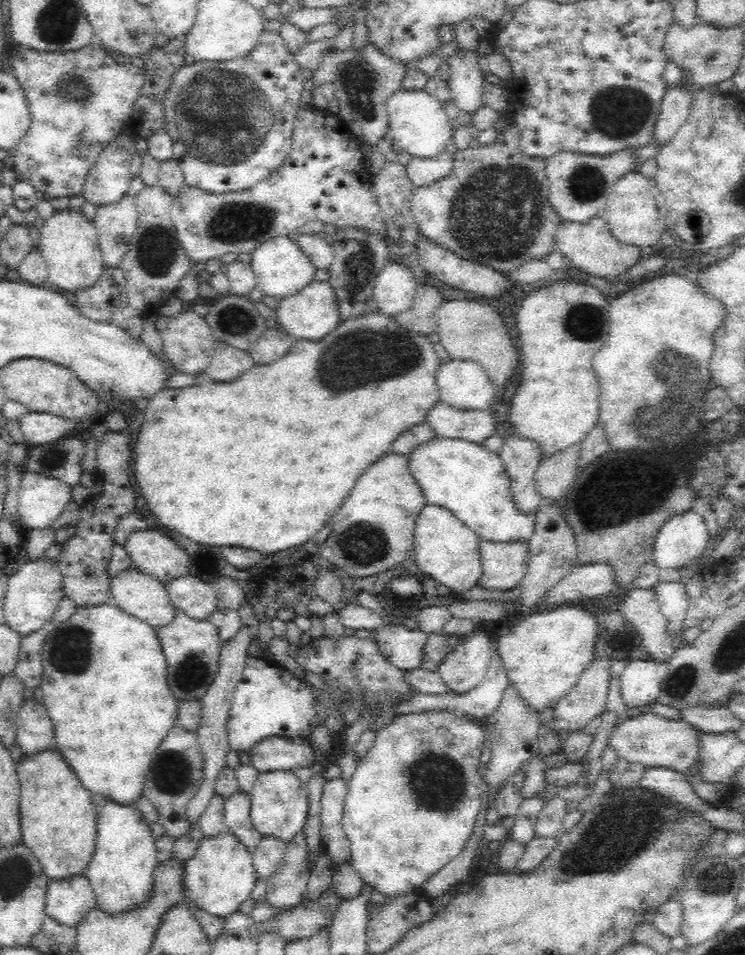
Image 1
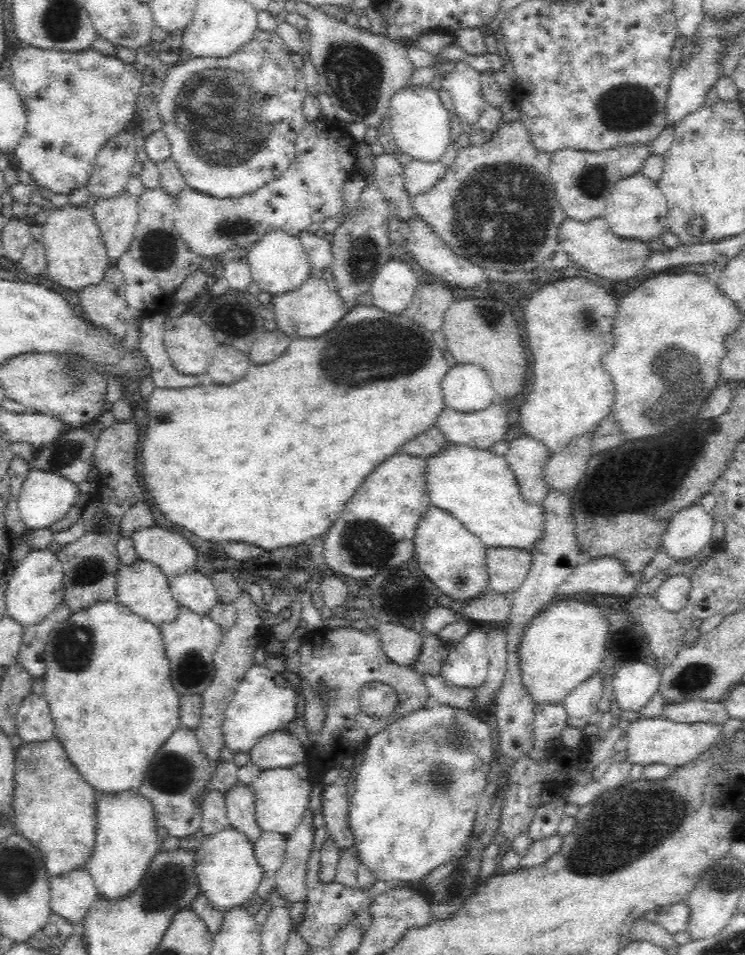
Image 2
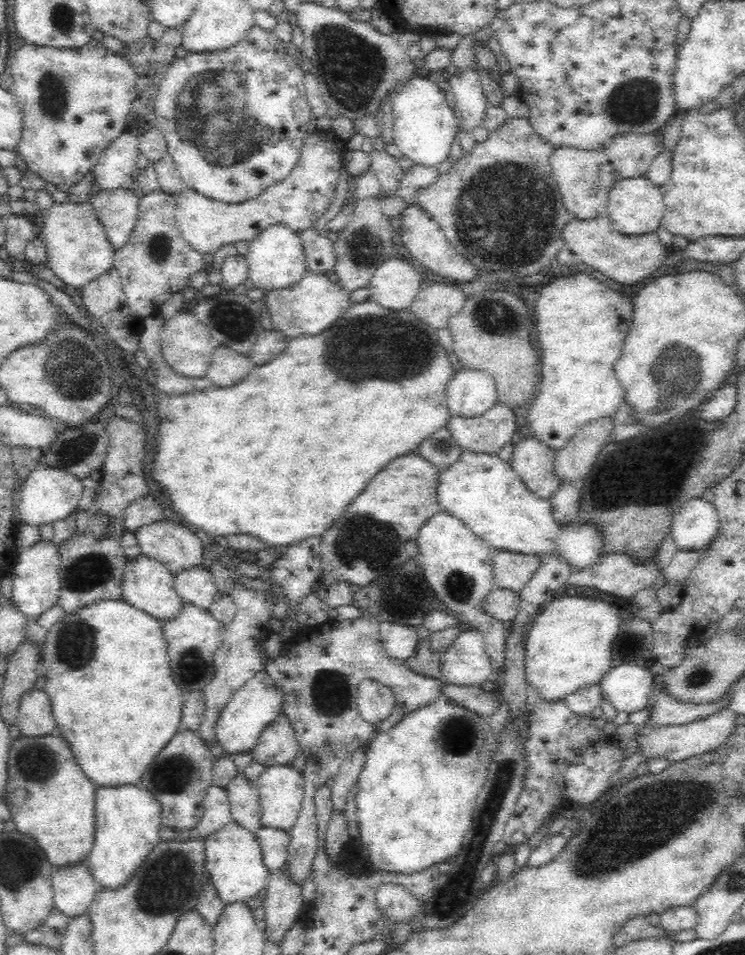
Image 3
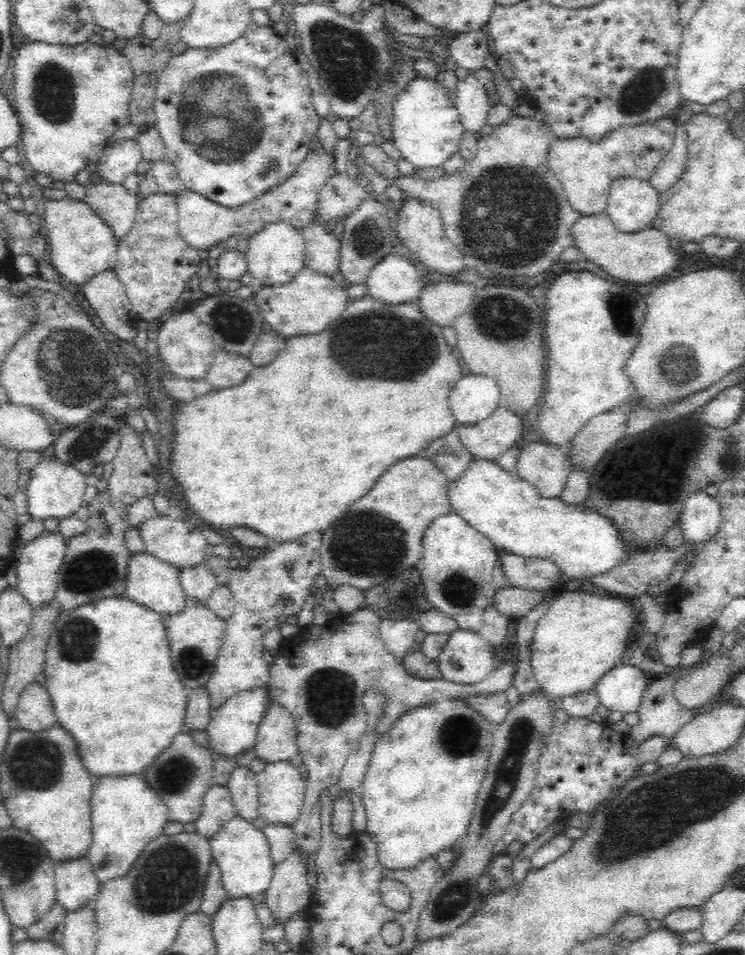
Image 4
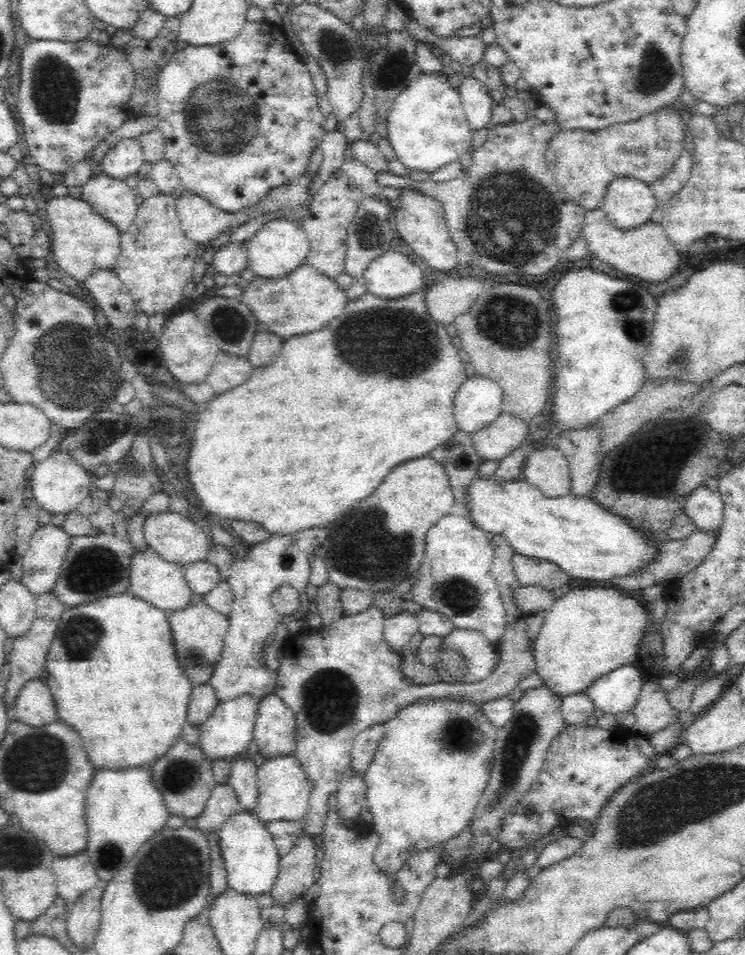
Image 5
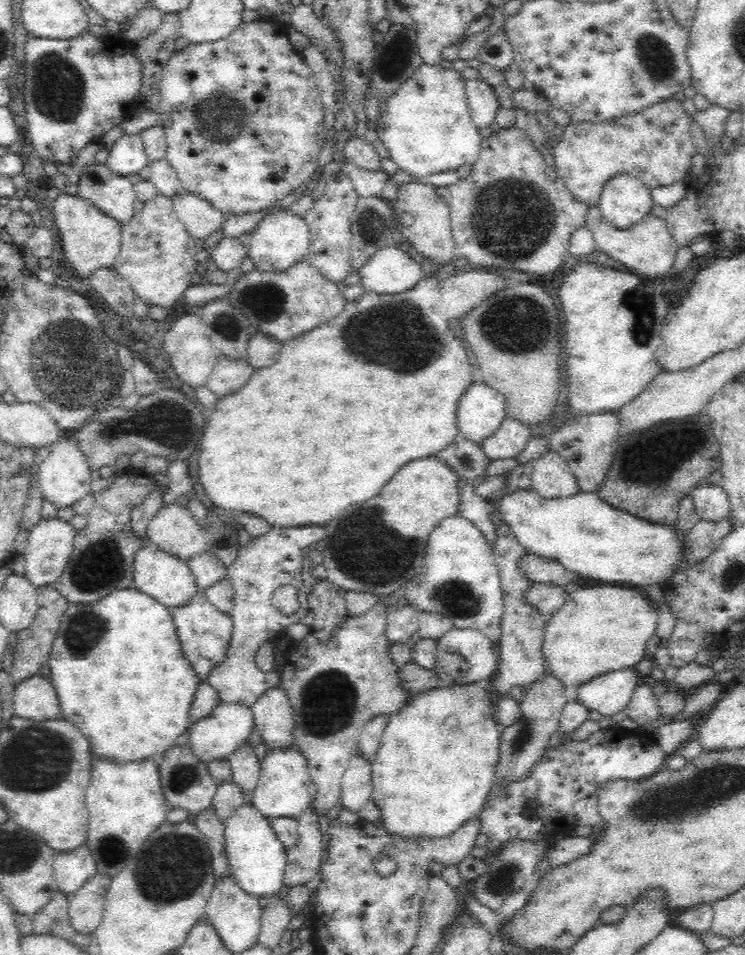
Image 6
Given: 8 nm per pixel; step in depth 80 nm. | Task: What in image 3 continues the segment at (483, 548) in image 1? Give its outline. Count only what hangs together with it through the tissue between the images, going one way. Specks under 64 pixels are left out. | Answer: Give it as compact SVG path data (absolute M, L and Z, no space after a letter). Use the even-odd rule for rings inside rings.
M494 549L491 557L493 585L498 590L517 592L537 570L537 554Z

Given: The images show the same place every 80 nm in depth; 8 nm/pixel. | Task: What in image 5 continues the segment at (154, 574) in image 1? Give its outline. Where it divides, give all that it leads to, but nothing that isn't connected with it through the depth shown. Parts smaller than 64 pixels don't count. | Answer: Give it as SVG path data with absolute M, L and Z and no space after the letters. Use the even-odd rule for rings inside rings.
M166 511L144 518L142 532L148 549L172 564L184 567L196 562L204 562L209 553L210 540L202 530L194 524L193 518L186 518L174 511Z

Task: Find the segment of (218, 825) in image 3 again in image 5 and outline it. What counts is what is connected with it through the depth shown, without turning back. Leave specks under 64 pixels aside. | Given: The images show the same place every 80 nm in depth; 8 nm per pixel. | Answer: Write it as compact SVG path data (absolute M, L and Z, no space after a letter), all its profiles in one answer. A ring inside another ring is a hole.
M228 784L212 786L202 812L196 817L196 829L205 835L216 834L232 815L240 812L236 793Z

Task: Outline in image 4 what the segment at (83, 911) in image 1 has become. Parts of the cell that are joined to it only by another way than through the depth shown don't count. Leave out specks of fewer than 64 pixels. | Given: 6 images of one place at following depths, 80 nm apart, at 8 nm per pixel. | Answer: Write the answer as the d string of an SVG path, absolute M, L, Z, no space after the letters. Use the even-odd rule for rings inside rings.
M86 856L64 863L55 863L54 868L55 902L58 903L64 911L67 913L76 912L95 900L95 896L102 884L100 884L94 876L94 871L92 867L90 867Z

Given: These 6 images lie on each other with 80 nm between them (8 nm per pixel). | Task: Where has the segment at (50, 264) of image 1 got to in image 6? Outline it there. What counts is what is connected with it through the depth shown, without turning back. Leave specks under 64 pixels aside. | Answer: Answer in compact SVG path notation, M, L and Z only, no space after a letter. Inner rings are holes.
M61 193L52 200L50 209L54 216L54 226L59 230L60 259L64 268L76 272L77 278L85 279L96 269L114 264L121 246L121 228L114 219L104 215L79 195Z

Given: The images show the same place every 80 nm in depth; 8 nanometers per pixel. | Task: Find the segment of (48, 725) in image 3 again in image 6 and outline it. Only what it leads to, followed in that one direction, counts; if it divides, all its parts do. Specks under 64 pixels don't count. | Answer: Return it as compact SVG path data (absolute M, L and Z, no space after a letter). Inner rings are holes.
M40 675L32 676L13 692L15 716L42 723L60 719L58 699L49 680Z

